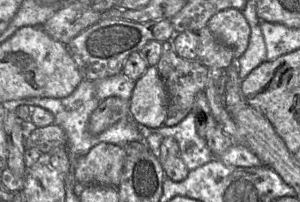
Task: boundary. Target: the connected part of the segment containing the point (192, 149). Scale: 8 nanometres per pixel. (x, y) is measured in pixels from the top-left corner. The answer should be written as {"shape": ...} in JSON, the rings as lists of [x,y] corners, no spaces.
{"shape":[[[190,112],[181,122],[179,122],[177,125],[174,126],[166,126],[162,125],[161,127],[157,128],[149,128],[146,127],[140,123],[137,123],[135,119],[132,117],[132,115],[128,114],[128,118],[137,126],[140,133],[143,135],[144,139],[151,133],[158,133],[163,138],[164,137],[173,137],[179,145],[180,149],[180,157],[184,161],[187,168],[191,171],[198,167],[201,167],[202,165],[210,162],[212,159],[216,158],[210,151],[210,149],[207,146],[206,139],[200,137],[197,133],[196,128],[196,119],[195,114],[193,112]]]}

